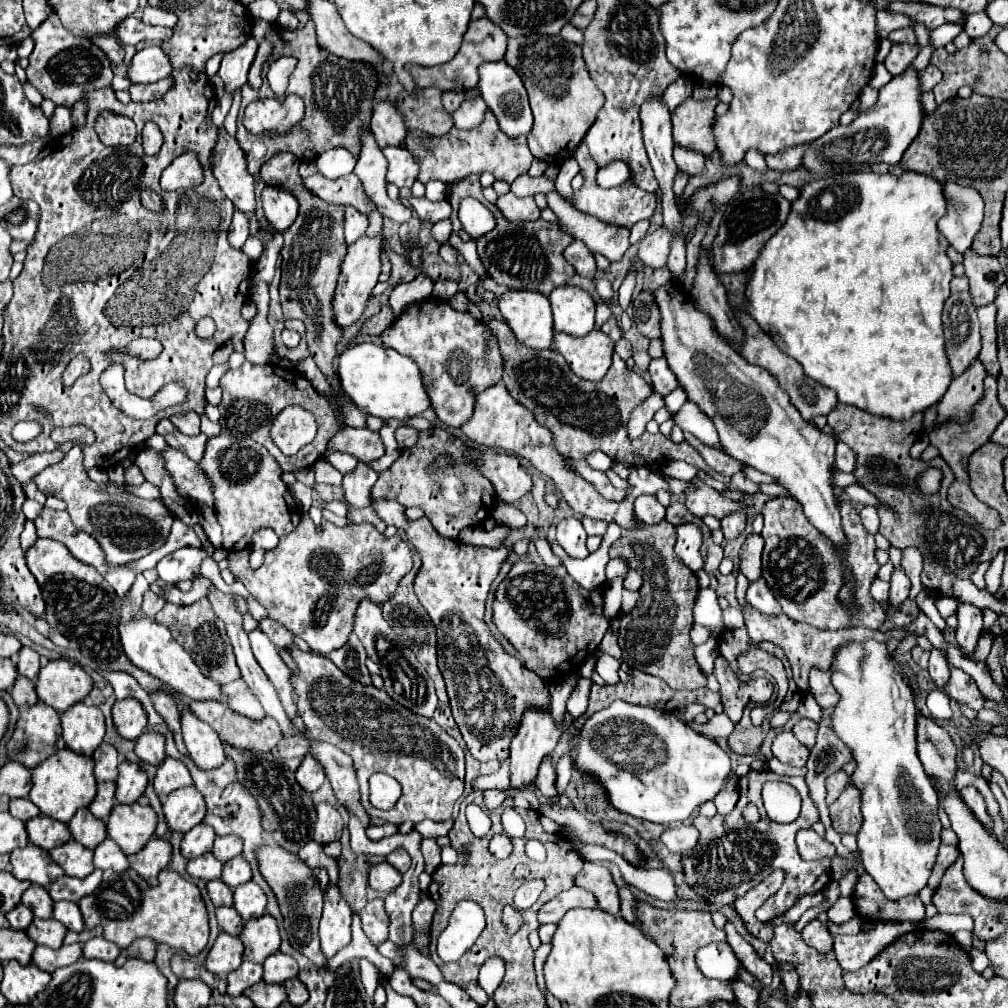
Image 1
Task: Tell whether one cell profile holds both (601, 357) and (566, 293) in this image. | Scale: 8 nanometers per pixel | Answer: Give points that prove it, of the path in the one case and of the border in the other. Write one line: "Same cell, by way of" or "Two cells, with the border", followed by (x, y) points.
Two cells, with the border (554, 332), (563, 332), (568, 333), (569, 335), (574, 335), (575, 337), (582, 337), (588, 335), (594, 328), (596, 328)

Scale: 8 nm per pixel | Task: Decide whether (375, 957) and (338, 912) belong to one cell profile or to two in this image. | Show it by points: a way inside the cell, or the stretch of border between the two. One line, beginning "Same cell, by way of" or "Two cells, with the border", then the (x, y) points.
Two cells, with the border (328, 960), (331, 959), (340, 950), (350, 945), (350, 942), (352, 941), (352, 914), (354, 912)

